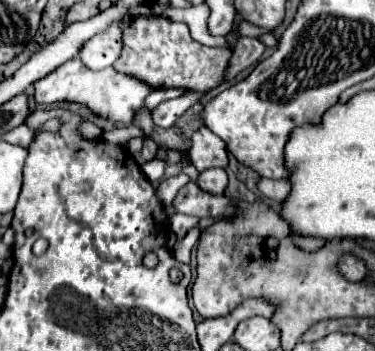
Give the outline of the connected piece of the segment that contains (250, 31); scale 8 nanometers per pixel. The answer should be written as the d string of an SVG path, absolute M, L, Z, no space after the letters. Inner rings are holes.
M244 21L244 23L238 27L238 31L240 31L240 35L244 35L244 37L260 37L260 35L264 35L264 33L274 33L274 31L266 31L266 29L262 29L262 27L256 27L256 25L248 23L248 21Z

